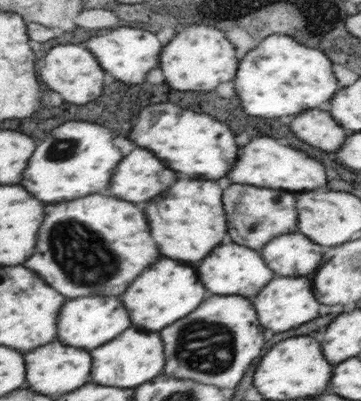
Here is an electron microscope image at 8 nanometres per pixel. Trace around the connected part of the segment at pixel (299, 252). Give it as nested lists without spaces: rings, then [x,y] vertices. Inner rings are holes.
[[[301,233],[281,235],[277,239],[270,239],[261,251],[264,262],[273,267],[271,271],[285,277],[303,277],[317,269],[323,255],[324,246],[311,243]],[[299,265],[299,271],[297,271]]]

